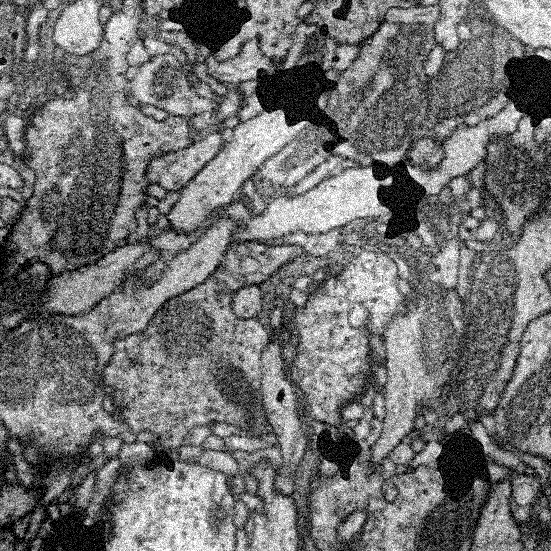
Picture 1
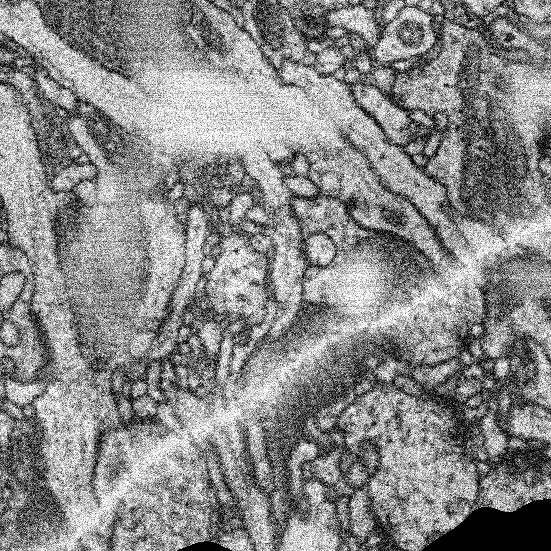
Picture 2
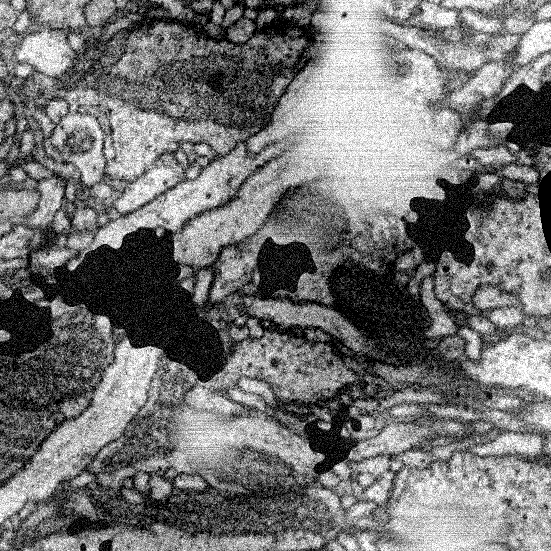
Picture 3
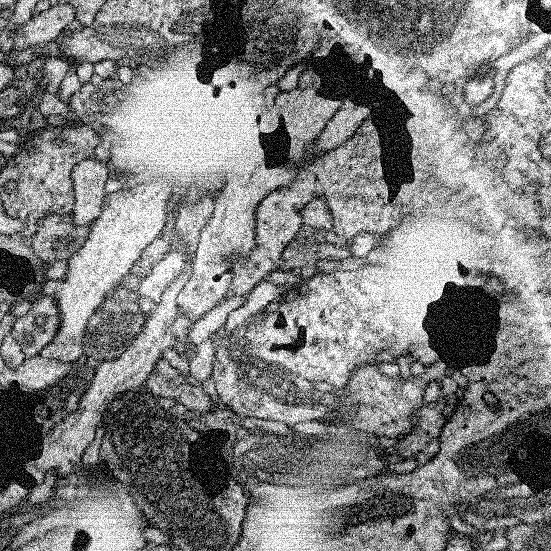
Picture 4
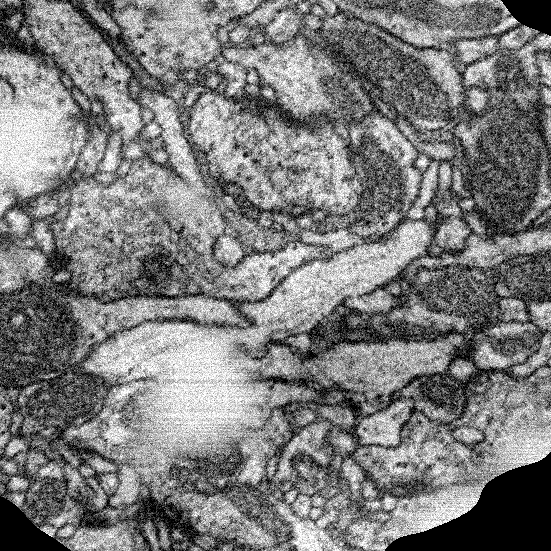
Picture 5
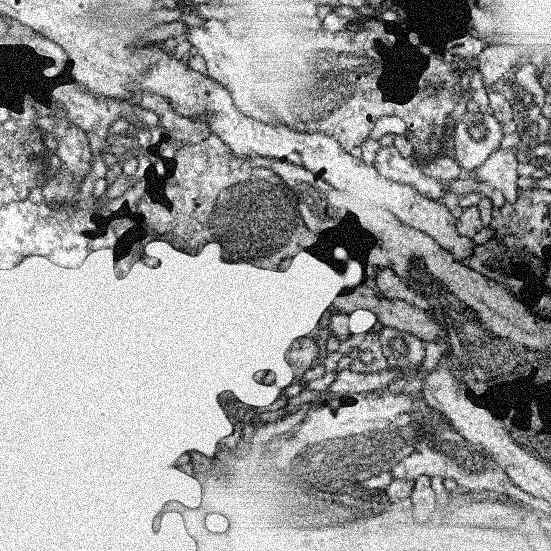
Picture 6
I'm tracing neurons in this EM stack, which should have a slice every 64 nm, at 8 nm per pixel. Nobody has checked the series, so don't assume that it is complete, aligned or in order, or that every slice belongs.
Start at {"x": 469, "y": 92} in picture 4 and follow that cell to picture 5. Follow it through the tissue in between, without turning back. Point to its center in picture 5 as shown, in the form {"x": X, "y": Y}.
{"x": 19, "y": 218}

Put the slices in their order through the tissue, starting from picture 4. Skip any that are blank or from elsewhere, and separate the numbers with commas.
4, 5, 1, 3, 2, 6

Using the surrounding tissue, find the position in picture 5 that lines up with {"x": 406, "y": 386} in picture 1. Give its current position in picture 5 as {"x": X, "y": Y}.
{"x": 289, "y": 82}

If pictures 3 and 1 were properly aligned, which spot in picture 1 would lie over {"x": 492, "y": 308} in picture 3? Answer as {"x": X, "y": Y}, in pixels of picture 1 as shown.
{"x": 223, "y": 526}

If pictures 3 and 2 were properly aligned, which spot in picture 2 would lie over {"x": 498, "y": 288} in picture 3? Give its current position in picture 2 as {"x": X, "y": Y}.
{"x": 378, "y": 460}

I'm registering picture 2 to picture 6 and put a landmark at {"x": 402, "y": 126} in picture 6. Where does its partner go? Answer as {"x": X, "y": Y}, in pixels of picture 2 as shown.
{"x": 435, "y": 108}

